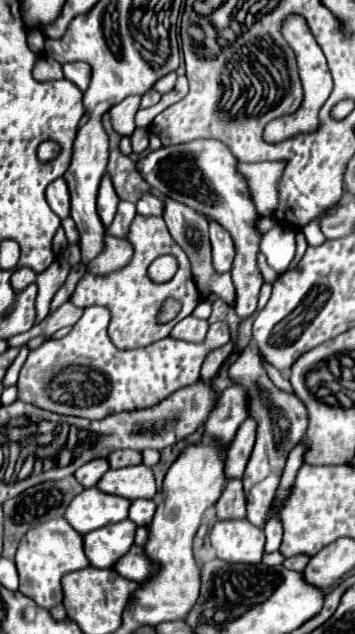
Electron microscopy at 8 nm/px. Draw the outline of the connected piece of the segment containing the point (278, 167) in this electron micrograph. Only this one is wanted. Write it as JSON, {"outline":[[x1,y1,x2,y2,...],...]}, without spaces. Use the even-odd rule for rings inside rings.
{"outline":[[284,161,278,163,236,163,236,171,246,179,250,197,260,217,272,217,278,205,278,179,284,171]]}

